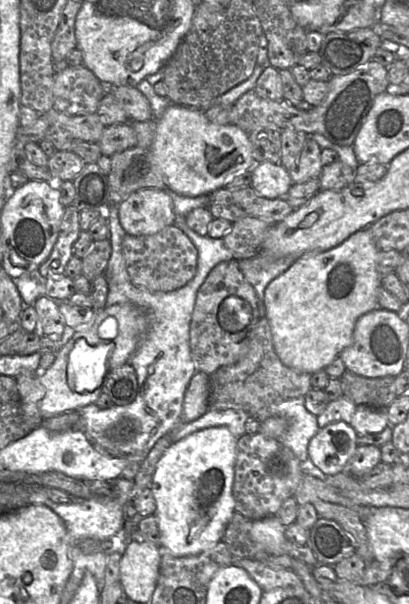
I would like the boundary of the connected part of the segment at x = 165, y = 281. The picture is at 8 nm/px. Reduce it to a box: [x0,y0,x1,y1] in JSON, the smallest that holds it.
[122,224,198,292]

